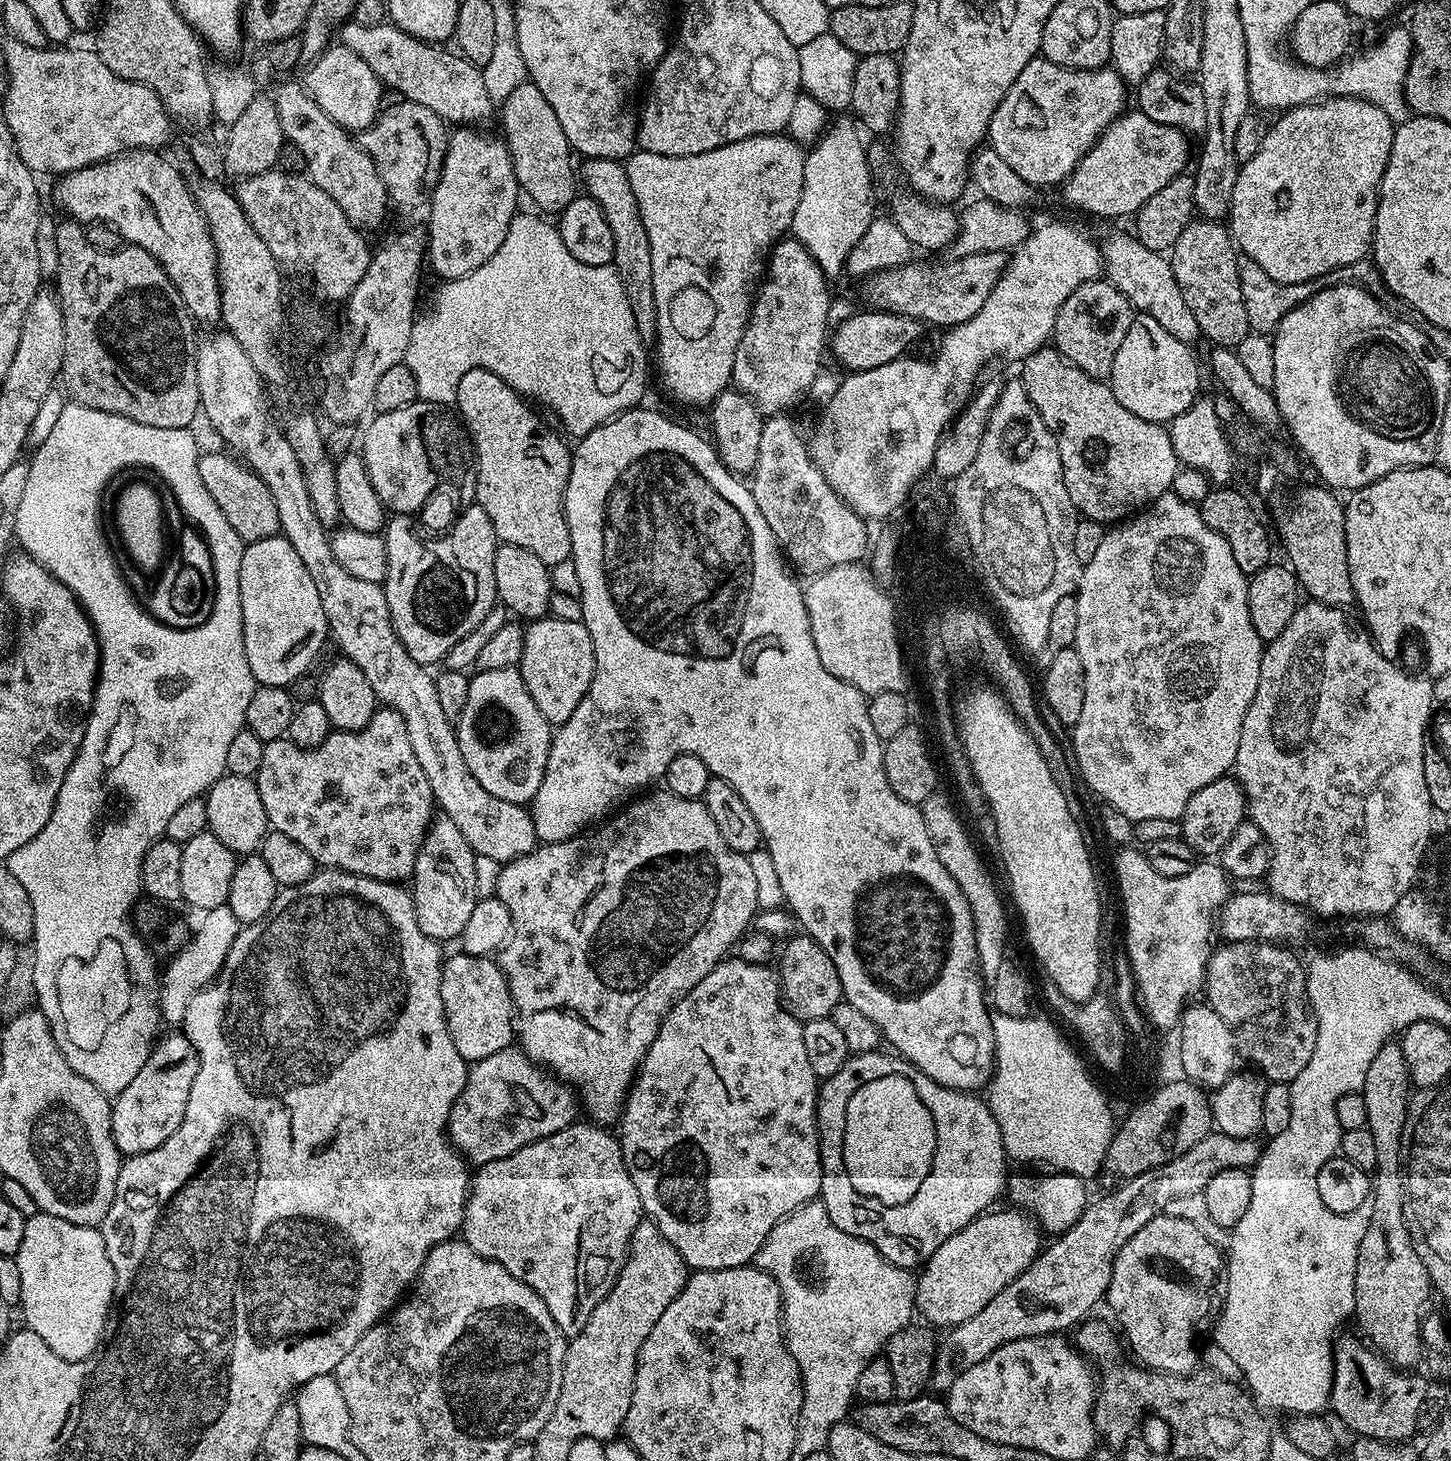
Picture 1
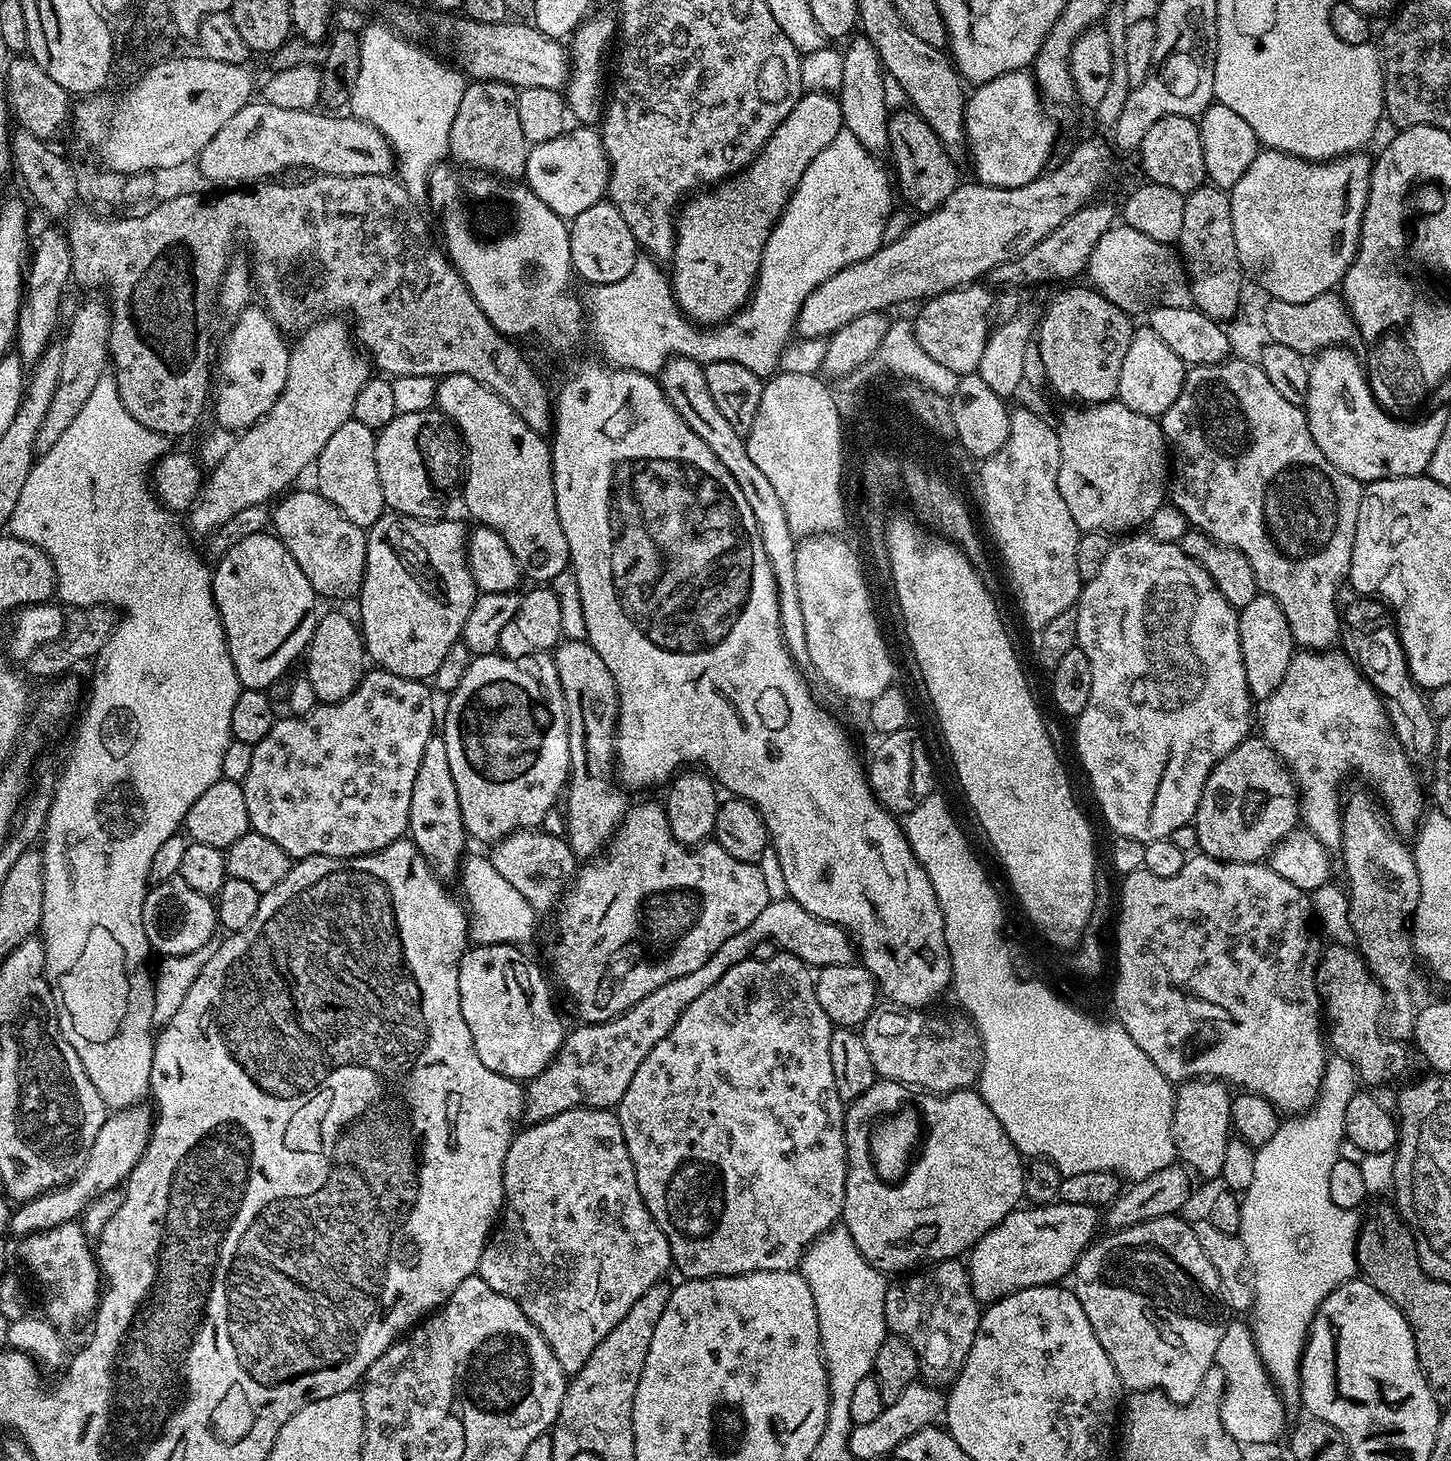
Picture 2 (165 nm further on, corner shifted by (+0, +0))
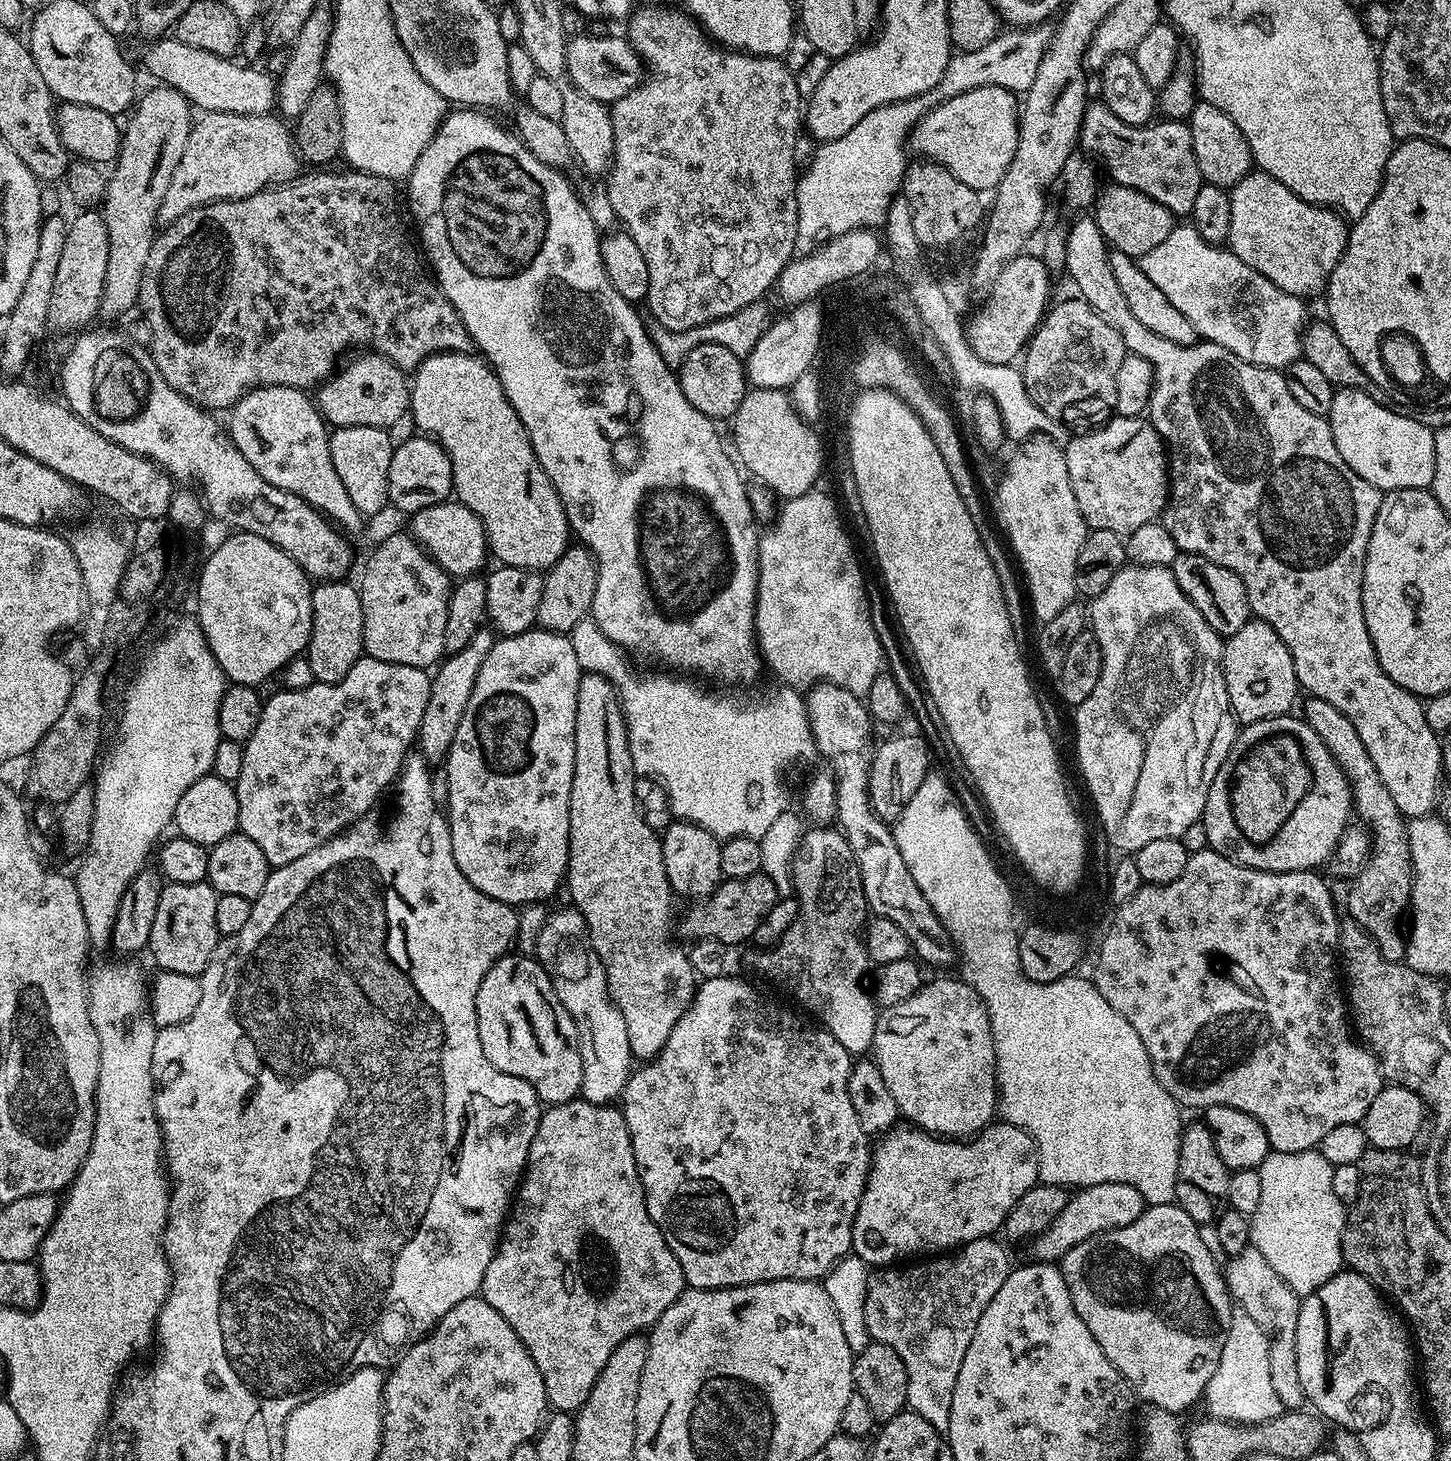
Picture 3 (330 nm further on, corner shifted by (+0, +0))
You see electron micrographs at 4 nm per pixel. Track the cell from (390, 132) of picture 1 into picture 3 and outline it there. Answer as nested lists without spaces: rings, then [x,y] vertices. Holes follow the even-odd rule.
[[[225,112],[203,113],[193,123],[192,132],[186,142],[186,150],[182,150],[182,162],[178,162],[178,170],[174,170],[174,178],[170,178],[166,198],[162,198],[159,223],[167,226],[182,218],[182,214],[195,208],[202,208],[206,204],[214,204],[218,200],[241,200],[253,196],[255,192],[263,192],[269,186],[291,181],[301,171],[299,168],[302,168],[302,161],[296,151],[293,133],[289,125],[287,128],[283,123],[287,124],[283,119],[272,114],[251,116]]]

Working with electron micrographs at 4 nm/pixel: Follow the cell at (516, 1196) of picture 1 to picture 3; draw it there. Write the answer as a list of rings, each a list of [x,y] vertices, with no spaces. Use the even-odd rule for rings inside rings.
[[[583,1098],[551,1105],[541,1115],[534,1142],[530,1142],[523,1177],[516,1189],[511,1209],[492,1253],[492,1261],[490,1266],[486,1266],[486,1274],[480,1287],[483,1300],[490,1302],[490,1306],[494,1306],[494,1310],[498,1310],[498,1314],[502,1314],[502,1318],[506,1318],[510,1326],[514,1326],[514,1334],[518,1334],[526,1350],[530,1350],[534,1366],[538,1366],[538,1370],[544,1376],[549,1405],[569,1414],[580,1409],[586,1398],[590,1398],[590,1390],[602,1366],[606,1366],[606,1358],[614,1354],[618,1342],[651,1329],[652,1325],[658,1322],[660,1315],[685,1291],[686,1281],[682,1266],[678,1258],[674,1258],[674,1250],[670,1250],[654,1218],[650,1218],[650,1210],[646,1210],[646,1198],[642,1182],[638,1178],[638,1166],[634,1162],[634,1146],[630,1142],[630,1130],[626,1130],[623,1111],[612,1104],[592,1104]]]

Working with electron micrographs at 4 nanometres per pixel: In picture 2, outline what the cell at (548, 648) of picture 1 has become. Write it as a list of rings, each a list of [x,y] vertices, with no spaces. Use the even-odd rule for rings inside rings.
[[[565,639],[556,645],[554,659],[568,711],[568,741],[572,751],[570,779],[566,785],[566,839],[577,858],[591,858],[611,840],[626,811],[625,793],[613,783],[618,711],[616,683],[610,670],[606,670],[606,662],[598,658],[598,650],[594,650],[587,639]]]

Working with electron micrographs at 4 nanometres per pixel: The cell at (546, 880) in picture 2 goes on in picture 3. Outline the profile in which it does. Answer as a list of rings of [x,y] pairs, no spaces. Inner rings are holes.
[[[567,906],[568,908],[560,908],[554,914],[549,915],[545,924],[542,926],[541,932],[538,934],[536,940],[536,947],[534,949],[534,959],[539,962],[546,970],[548,977],[552,979],[552,985],[554,990],[558,994],[558,998],[562,1002],[562,1006],[568,1011],[568,1017],[574,1022],[576,1027],[576,1037],[580,1039],[580,1053],[582,1054],[582,1070],[584,1071],[584,1077],[582,1078],[582,1086],[580,1087],[580,1096],[583,1099],[590,1101],[592,1104],[612,1104],[613,1102],[619,1101],[624,1094],[624,1087],[628,1081],[629,1076],[632,1075],[634,1071],[634,1057],[632,1051],[630,1050],[630,1034],[626,1034],[626,1018],[622,1018],[620,1011],[614,1007],[612,1003],[612,996],[608,993],[608,975],[606,970],[602,966],[602,962],[596,956],[596,951],[592,948],[592,943],[588,937],[588,924],[582,918],[582,914],[579,912],[575,906]]]

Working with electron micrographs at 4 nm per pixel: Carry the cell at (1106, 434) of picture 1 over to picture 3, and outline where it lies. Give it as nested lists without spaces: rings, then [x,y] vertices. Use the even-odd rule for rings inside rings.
[[[1113,415],[1109,424],[1088,432],[1085,436],[1073,435],[1063,445],[1066,470],[1074,486],[1078,510],[1089,529],[1114,530],[1120,536],[1138,530],[1138,526],[1153,523],[1168,503],[1168,457],[1164,441],[1147,419],[1138,416]]]

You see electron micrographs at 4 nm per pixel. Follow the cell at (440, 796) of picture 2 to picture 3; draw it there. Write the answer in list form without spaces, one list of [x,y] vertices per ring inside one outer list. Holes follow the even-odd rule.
[[[482,626],[474,634],[474,638],[470,638],[470,642],[462,646],[462,650],[445,655],[439,661],[435,671],[431,673],[430,698],[426,702],[426,710],[422,710],[418,737],[419,755],[423,756],[429,765],[436,766],[439,760],[441,763],[447,757],[450,746],[454,742],[454,734],[458,730],[458,722],[462,722],[466,702],[470,700],[470,690],[474,688],[478,670],[482,662],[486,660],[486,654],[490,654],[493,643],[493,633],[487,627]]]

